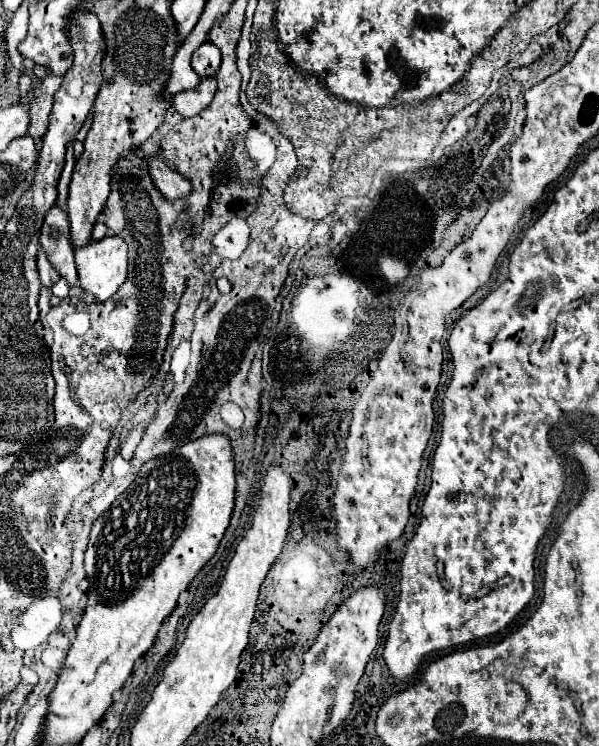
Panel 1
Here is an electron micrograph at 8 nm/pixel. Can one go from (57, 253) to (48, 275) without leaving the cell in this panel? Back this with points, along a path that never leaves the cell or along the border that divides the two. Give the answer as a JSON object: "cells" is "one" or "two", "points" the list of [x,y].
{"cells":"two","points":[[40,248],[47,254],[48,260],[61,278]]}

